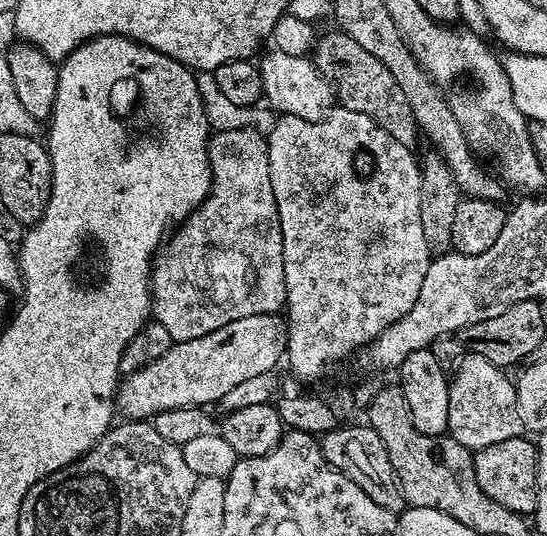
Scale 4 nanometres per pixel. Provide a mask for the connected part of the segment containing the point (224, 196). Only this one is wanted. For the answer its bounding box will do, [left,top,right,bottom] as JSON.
[152,127,286,343]

